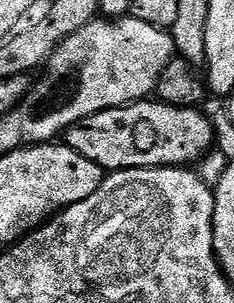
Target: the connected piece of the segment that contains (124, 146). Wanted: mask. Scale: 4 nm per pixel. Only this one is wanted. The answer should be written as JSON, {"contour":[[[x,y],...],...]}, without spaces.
{"contour":[[[146,99],[123,108],[101,110],[68,128],[65,143],[108,173],[121,172],[125,168],[191,166],[202,161],[216,147],[215,128],[203,110],[151,103]]]}

